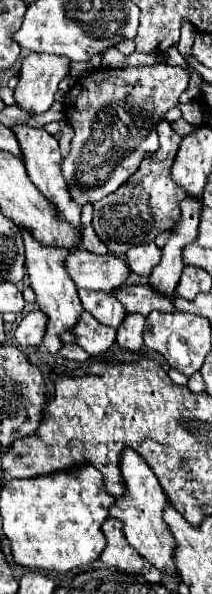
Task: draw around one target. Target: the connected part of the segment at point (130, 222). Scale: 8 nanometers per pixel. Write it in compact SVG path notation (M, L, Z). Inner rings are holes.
M167 121L159 123L157 133L161 143L157 155L143 159L133 179L129 179L113 195L107 195L97 203L93 203L95 207L93 227L111 253L123 255L135 243L151 243L159 233L169 231L173 223L177 223L179 219L179 203L185 197L185 191L171 179L171 165L179 149L181 135L177 135ZM177 193L179 193L179 201L177 201Z

